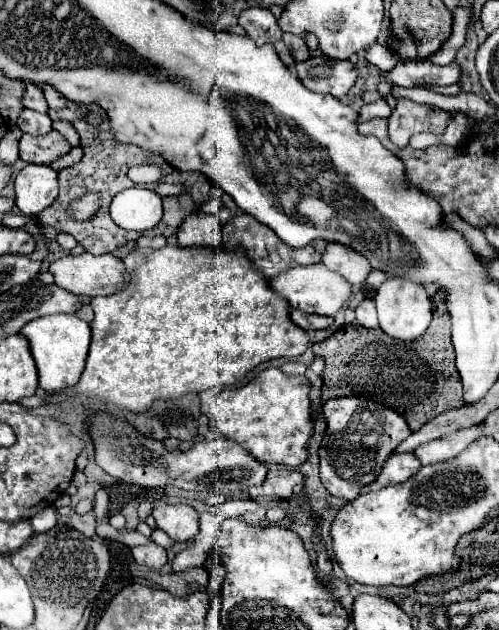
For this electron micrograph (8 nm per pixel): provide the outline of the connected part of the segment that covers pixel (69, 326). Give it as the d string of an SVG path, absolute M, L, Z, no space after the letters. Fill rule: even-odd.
M72 313L46 315L26 323L20 329L20 335L24 335L30 343L30 353L38 367L38 377L40 377L38 381L46 393L52 393L52 391L56 393L64 387L72 387L78 383L80 373L84 369L82 363L86 361L88 345L90 345L90 325L86 321L78 319Z

